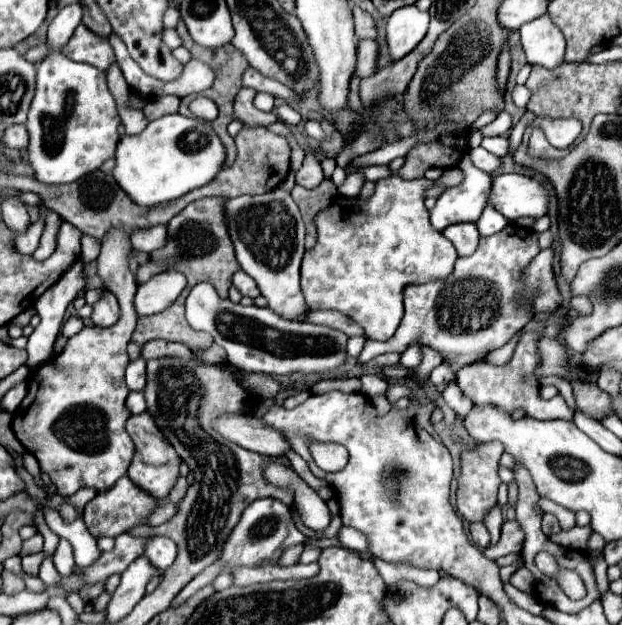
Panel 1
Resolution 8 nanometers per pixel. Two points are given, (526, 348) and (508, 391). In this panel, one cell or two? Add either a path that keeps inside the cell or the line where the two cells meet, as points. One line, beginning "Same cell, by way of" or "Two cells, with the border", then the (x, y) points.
Same cell, by way of (518, 368)

